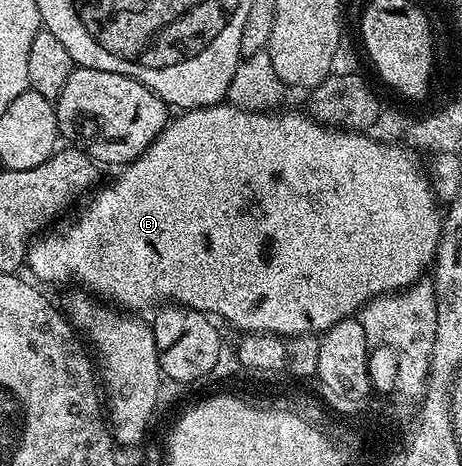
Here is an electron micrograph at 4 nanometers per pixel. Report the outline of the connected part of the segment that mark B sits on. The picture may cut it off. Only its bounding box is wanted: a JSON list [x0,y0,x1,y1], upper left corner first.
[25,103,443,339]

